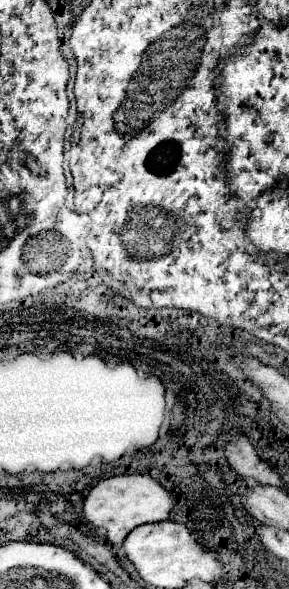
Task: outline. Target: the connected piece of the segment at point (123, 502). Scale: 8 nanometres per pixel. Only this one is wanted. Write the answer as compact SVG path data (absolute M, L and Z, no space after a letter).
M124 474L100 480L84 498L84 520L92 526L108 530L108 540L120 544L128 532L140 524L162 522L172 510L170 494L150 476L142 474Z

